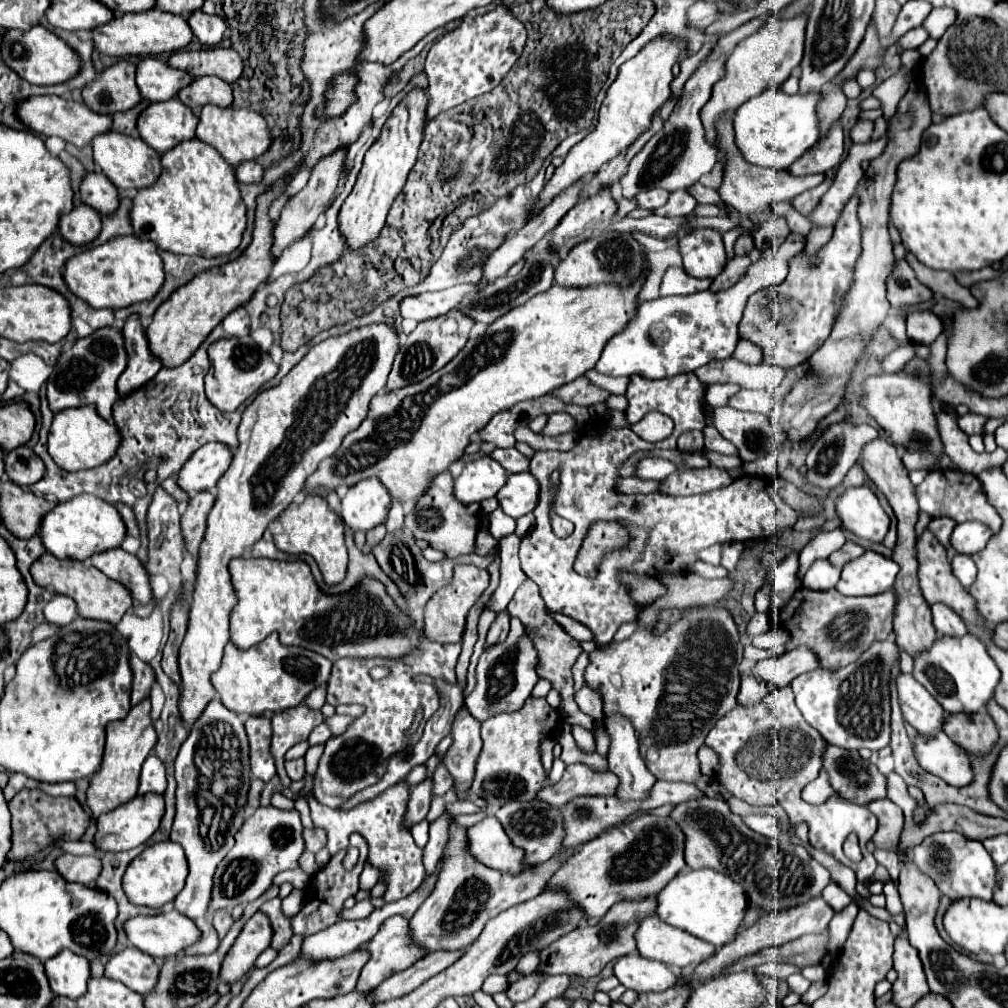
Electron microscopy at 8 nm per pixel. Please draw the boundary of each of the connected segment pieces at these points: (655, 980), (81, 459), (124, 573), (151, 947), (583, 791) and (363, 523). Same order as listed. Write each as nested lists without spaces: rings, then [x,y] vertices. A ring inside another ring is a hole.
[[[638,953],[620,957],[614,963],[614,975],[622,985],[634,989],[636,993],[662,991],[666,987],[672,987],[676,981],[676,975],[664,963],[646,959]]]
[[[74,407],[64,409],[54,415],[50,433],[48,433],[48,453],[58,467],[64,471],[92,469],[106,463],[118,449],[118,429],[104,421],[92,407]]]
[[[114,547],[110,551],[102,551],[98,555],[92,555],[90,565],[100,569],[106,577],[126,585],[134,599],[138,599],[142,605],[152,601],[152,587],[148,581],[148,571],[144,565],[130,553],[122,551],[120,547]]]
[[[176,911],[136,915],[128,919],[122,929],[130,945],[158,959],[178,955],[198,939],[198,927]]]
[[[582,763],[566,765],[562,779],[555,785],[547,786],[536,795],[538,801],[550,807],[562,807],[578,795],[614,795],[618,789],[618,777],[614,773],[594,773]]]
[[[364,479],[348,489],[342,499],[342,519],[348,529],[368,533],[370,529],[386,523],[390,511],[390,495],[378,479]]]

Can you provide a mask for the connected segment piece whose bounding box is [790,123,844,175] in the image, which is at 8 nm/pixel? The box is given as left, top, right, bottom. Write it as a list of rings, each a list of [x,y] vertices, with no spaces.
[[[836,123],[824,141],[806,151],[806,155],[802,155],[798,163],[790,165],[790,173],[792,175],[826,173],[842,163],[842,155],[844,155],[844,133],[840,123]]]

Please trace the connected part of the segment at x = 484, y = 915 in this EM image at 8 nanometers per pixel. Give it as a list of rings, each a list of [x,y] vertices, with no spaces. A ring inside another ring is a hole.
[[[450,819],[448,823],[448,837],[450,839],[442,855],[442,869],[438,873],[438,881],[428,899],[418,907],[418,911],[410,919],[414,939],[418,939],[418,943],[422,943],[422,947],[426,947],[428,951],[460,949],[460,945],[474,943],[488,919],[496,917],[508,907],[514,907],[542,893],[550,877],[564,863],[564,855],[554,855],[538,867],[530,867],[520,873],[506,873],[486,867],[474,859],[474,855],[468,851],[466,827],[458,825],[454,819]]]

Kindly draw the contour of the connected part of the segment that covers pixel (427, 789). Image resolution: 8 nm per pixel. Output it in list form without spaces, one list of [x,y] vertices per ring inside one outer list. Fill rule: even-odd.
[[[426,779],[420,785],[416,785],[410,793],[408,809],[402,821],[404,829],[412,829],[416,823],[420,823],[426,817],[430,809],[430,799],[432,799],[432,779]]]

